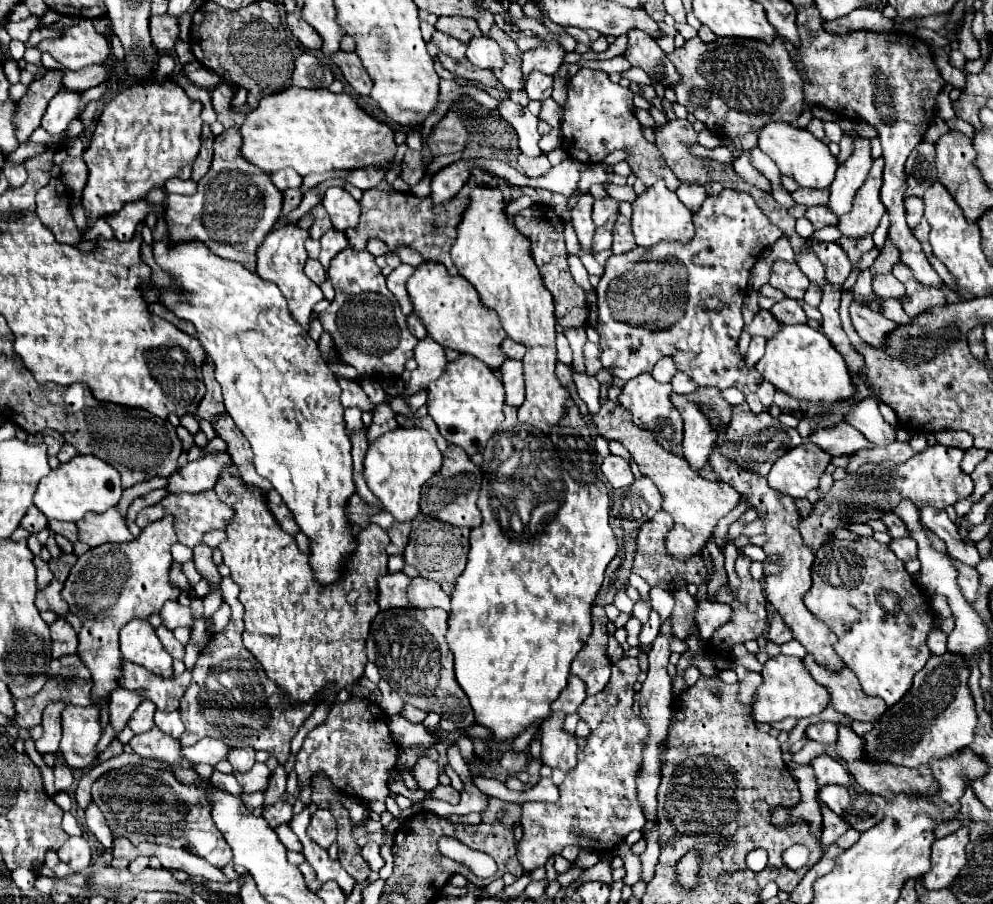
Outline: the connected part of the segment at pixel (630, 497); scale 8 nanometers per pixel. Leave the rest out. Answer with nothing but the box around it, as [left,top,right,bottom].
[613,477,661,533]

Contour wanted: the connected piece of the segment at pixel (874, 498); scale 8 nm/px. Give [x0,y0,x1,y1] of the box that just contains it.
[799,443,973,551]

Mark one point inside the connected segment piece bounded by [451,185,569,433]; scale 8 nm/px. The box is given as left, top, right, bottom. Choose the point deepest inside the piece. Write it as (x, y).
(492, 255)

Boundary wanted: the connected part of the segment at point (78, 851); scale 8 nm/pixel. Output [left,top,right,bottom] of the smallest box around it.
[57,837,91,871]

